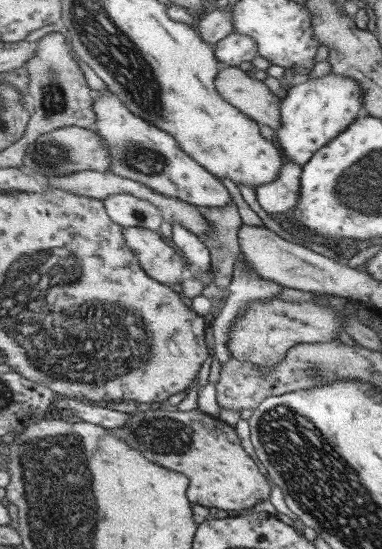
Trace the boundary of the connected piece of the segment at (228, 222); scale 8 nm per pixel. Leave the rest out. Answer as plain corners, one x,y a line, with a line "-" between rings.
237,204
225,208
200,208
203,217
211,223
213,232
203,236
204,243
212,254
211,270
217,270
213,283
229,288
234,276
237,257
241,255
239,232
243,226

